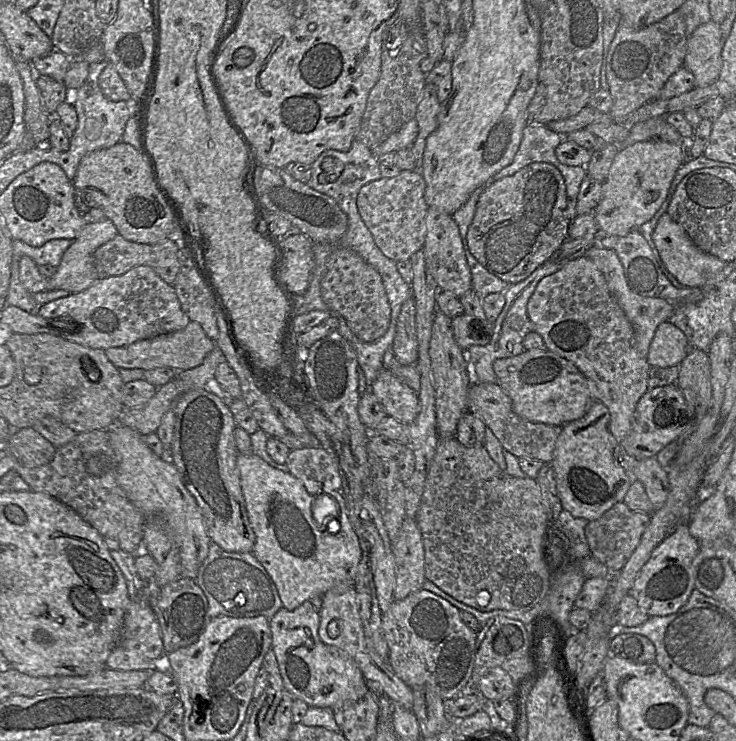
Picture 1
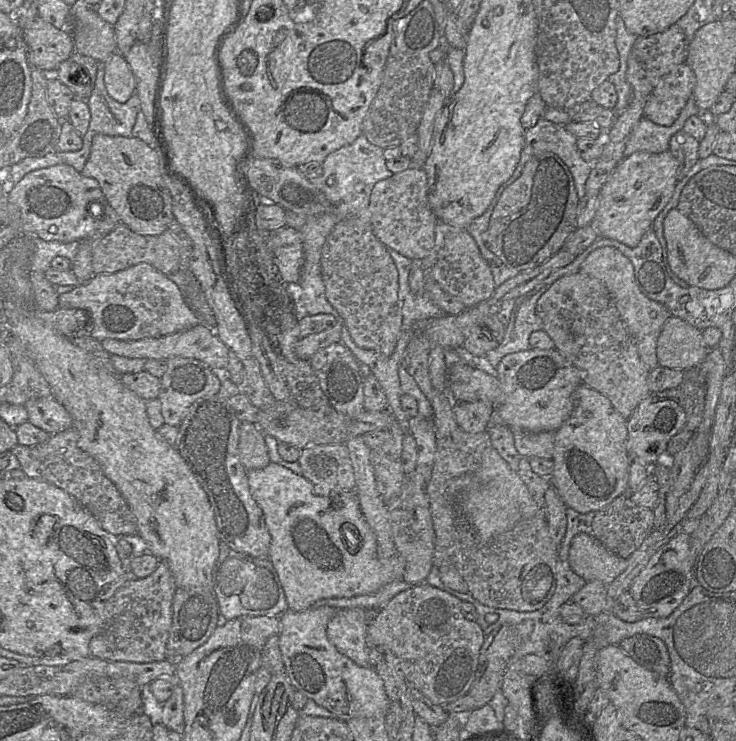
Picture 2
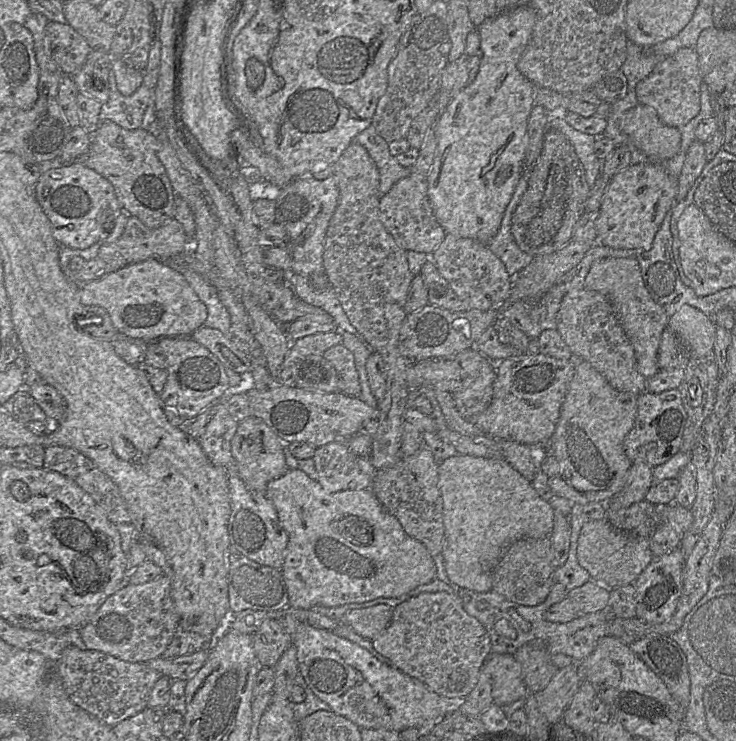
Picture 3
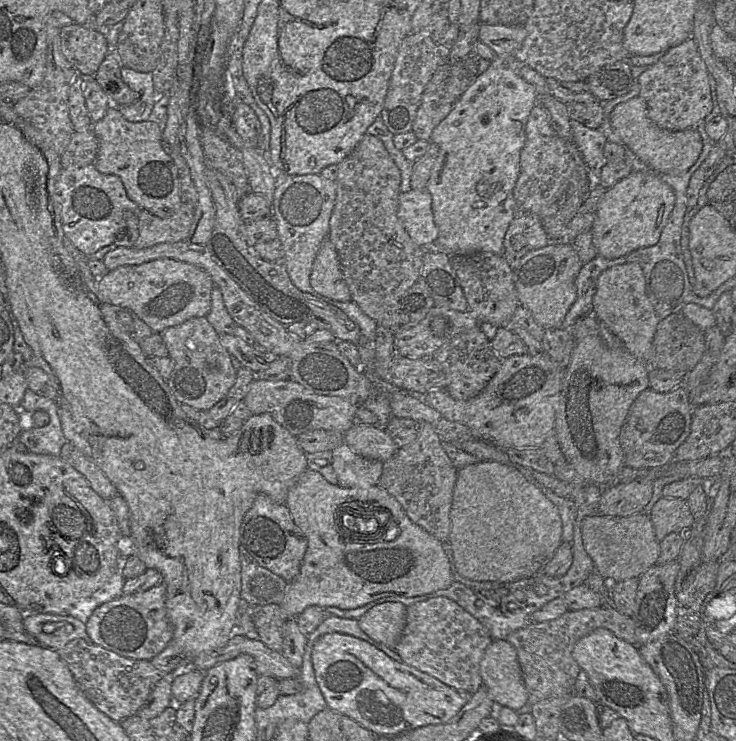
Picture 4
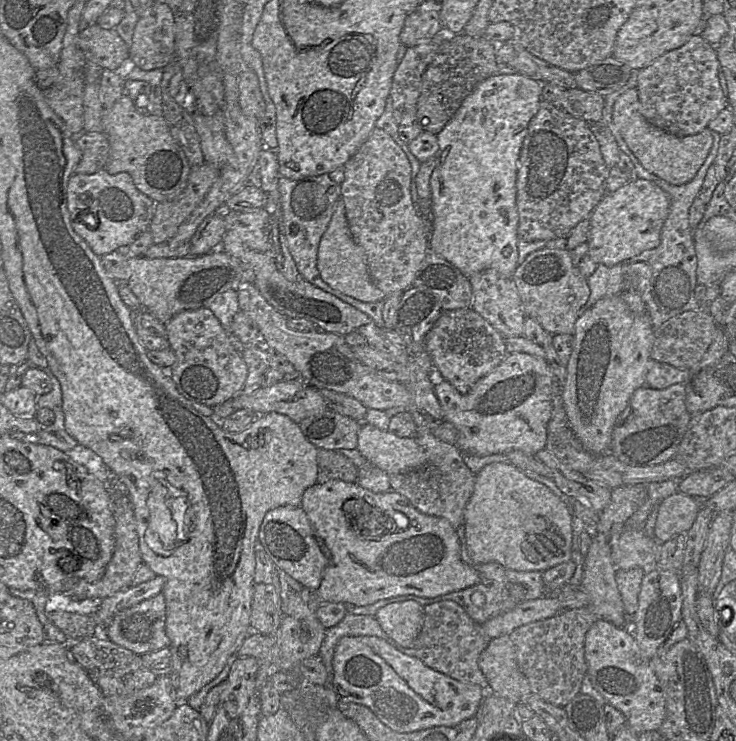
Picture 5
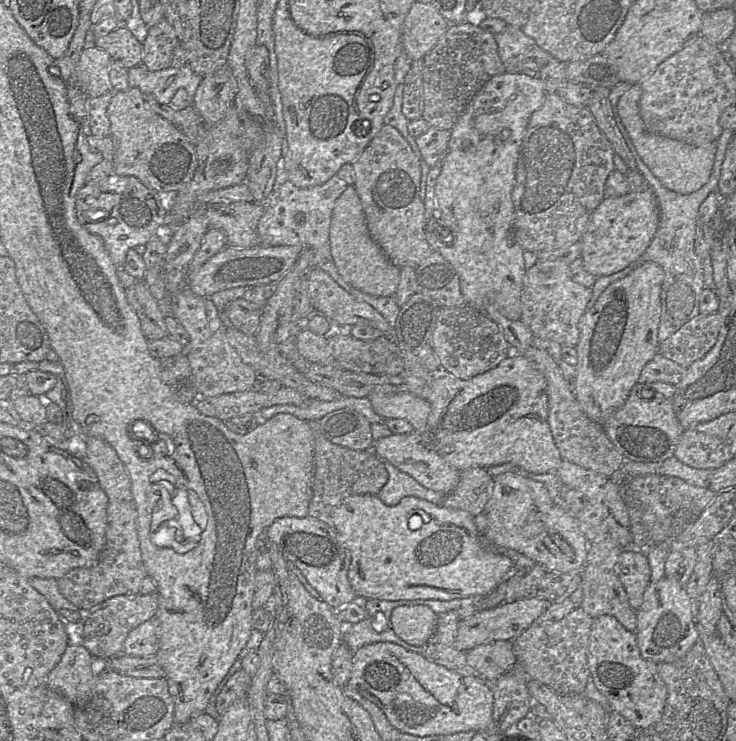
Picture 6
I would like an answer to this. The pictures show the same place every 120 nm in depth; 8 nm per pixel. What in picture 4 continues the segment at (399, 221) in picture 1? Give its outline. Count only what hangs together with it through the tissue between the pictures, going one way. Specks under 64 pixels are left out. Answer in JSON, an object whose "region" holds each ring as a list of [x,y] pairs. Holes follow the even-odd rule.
{"region":[[[411,189],[399,194],[397,216],[411,239],[419,246],[433,243],[439,234],[432,211],[432,198],[426,190]]]}

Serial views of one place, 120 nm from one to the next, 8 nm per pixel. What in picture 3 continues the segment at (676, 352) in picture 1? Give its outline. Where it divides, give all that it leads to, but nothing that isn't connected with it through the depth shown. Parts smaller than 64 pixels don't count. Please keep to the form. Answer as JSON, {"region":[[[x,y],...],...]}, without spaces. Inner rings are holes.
{"region":[[[685,304],[669,317],[667,327],[680,339],[689,358],[713,355],[716,335],[714,319]]]}

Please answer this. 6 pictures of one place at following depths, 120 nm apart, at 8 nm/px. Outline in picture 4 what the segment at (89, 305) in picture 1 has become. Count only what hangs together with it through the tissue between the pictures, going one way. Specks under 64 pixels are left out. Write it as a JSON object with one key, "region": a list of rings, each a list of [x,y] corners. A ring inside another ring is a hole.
{"region":[[[160,258],[108,271],[97,280],[96,294],[103,303],[130,309],[154,332],[161,333],[190,318],[207,316],[214,287],[212,278],[203,269],[186,262]]]}

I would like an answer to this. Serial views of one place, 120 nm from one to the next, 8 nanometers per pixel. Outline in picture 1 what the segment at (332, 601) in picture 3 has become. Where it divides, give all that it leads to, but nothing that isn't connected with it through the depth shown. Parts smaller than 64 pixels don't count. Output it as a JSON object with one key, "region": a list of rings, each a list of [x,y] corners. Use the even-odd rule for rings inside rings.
{"region":[[[254,453],[239,454],[236,466],[249,522],[255,534],[251,553],[274,581],[283,607],[294,610],[311,597],[324,595],[339,584],[352,584],[361,559],[361,548],[350,522],[342,492],[335,491],[328,496],[310,495],[303,483],[292,474],[273,468]],[[316,497],[328,499],[331,508],[332,505],[335,507],[332,527],[329,524],[327,528],[321,528],[315,523],[312,517],[312,504]]]}

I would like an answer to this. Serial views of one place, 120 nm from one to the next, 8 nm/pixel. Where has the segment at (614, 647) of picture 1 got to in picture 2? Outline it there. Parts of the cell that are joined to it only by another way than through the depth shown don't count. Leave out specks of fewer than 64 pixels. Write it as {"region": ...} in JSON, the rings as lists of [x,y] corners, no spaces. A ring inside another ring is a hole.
{"region":[[[636,634],[623,639],[620,648],[643,667],[668,677],[671,661],[663,640],[649,634]]]}

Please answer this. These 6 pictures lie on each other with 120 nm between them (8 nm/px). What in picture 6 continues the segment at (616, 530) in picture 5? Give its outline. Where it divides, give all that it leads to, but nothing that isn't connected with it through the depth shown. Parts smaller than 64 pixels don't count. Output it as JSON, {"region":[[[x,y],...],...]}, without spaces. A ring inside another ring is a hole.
{"region":[[[605,537],[589,543],[580,584],[583,592],[580,607],[592,618],[604,614],[612,615],[627,630],[635,632],[637,628],[637,612],[629,604],[627,593],[619,579],[616,568],[617,559],[622,550],[619,542],[611,537]]]}

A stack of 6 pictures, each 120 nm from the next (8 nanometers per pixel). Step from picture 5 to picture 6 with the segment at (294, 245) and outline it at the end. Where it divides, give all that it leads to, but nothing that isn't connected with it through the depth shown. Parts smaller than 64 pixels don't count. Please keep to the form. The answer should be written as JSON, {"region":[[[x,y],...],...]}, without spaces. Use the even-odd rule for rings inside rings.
{"region":[[[337,175],[319,186],[300,188],[290,181],[284,181],[277,190],[272,191],[270,201],[265,206],[265,212],[260,218],[257,233],[261,246],[300,245],[305,249],[313,249],[313,267],[317,266],[327,272],[344,290],[358,301],[364,301],[373,306],[394,328],[400,308],[393,296],[373,296],[362,292],[346,282],[339,274],[332,256],[329,241],[330,224],[336,200],[348,187],[348,184]]]}

